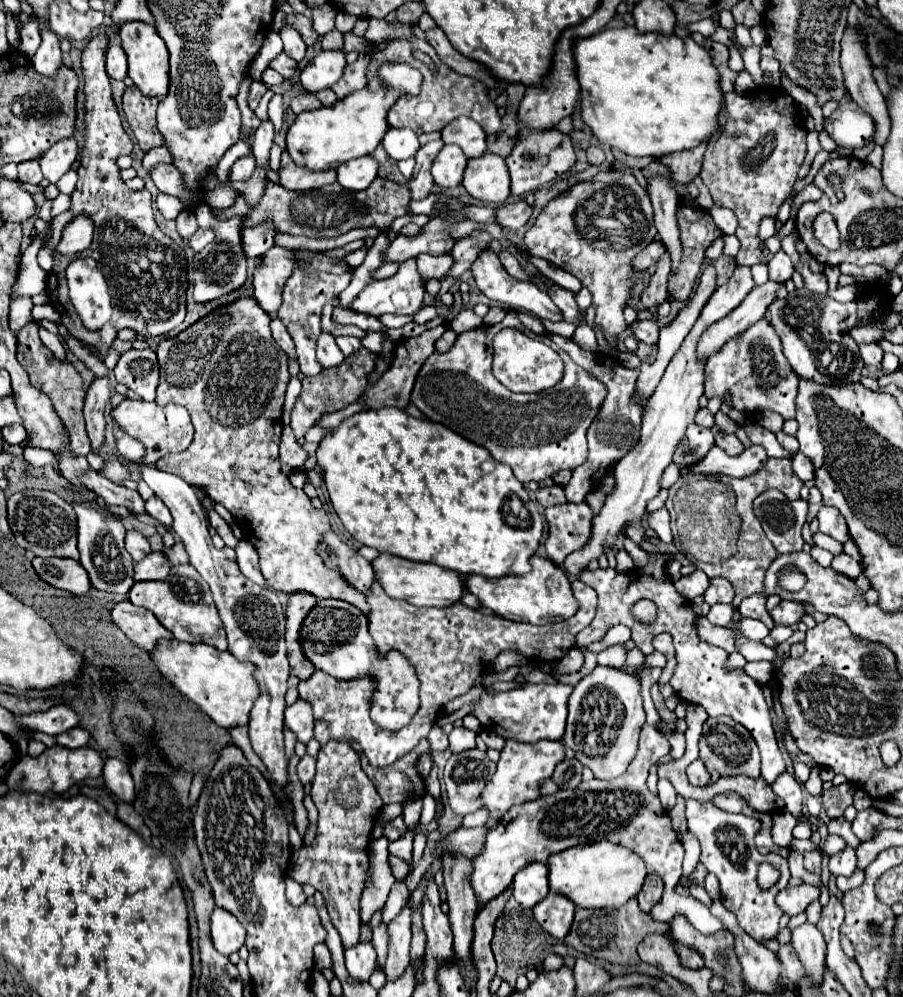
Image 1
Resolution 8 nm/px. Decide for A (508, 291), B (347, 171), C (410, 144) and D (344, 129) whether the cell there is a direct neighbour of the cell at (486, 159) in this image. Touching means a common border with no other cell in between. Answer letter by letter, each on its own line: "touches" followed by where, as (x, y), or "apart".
A: apart
B: apart
C: apart
D: apart

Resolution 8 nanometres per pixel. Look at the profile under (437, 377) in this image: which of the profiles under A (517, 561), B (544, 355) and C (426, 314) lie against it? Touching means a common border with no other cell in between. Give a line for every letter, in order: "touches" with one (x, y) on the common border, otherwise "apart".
A: touches (477, 445)
B: touches (533, 339)
C: apart

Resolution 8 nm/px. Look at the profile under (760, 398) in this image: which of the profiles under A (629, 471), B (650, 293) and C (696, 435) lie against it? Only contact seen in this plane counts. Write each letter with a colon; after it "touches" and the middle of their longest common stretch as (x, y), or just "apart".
A: touches (703, 378)
B: apart
C: apart

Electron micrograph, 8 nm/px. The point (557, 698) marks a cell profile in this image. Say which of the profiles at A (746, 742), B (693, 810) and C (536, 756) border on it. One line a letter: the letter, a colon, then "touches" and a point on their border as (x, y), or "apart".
A: apart
B: apart
C: touches (534, 741)

